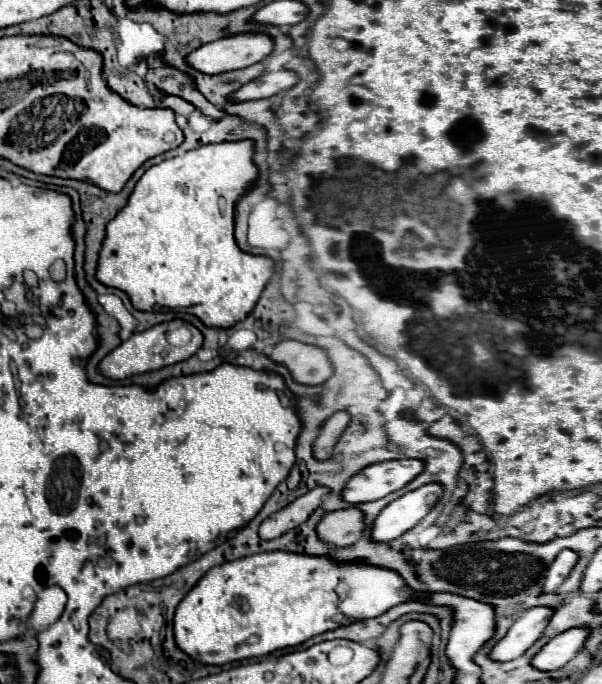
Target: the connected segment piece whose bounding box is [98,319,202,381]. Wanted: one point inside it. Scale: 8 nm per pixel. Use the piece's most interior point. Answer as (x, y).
(147, 351)

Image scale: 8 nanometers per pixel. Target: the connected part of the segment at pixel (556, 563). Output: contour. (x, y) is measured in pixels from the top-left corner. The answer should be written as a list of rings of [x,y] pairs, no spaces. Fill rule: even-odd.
[[[568,549],[562,551],[562,553],[552,561],[552,565],[548,567],[546,577],[544,577],[542,591],[544,591],[544,593],[556,591],[556,589],[564,583],[564,579],[568,577],[568,573],[572,571],[572,567],[574,567],[576,561],[578,561],[578,555],[576,555],[574,551],[568,551]]]

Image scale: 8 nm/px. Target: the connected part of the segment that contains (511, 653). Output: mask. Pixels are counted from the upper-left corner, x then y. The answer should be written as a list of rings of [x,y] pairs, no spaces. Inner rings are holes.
[[[534,607],[524,611],[508,629],[508,633],[492,647],[488,657],[492,661],[512,661],[520,657],[546,629],[552,611],[548,607]]]

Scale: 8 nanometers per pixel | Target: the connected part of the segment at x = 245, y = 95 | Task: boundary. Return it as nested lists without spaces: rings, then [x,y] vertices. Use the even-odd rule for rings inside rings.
[[[280,69],[280,71],[274,71],[274,73],[266,73],[264,77],[252,81],[252,83],[246,83],[244,87],[240,87],[232,95],[228,95],[228,99],[232,99],[232,103],[270,99],[270,97],[294,87],[296,81],[298,81],[296,73]]]

